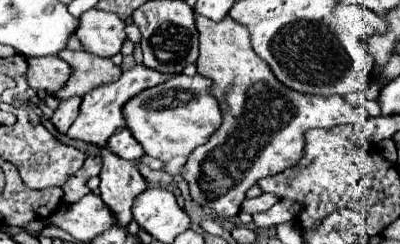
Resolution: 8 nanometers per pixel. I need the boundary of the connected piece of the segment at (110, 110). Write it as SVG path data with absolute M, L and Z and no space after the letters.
M136 65L134 69L130 71L124 71L122 77L114 83L108 83L108 85L102 85L90 93L86 93L82 97L82 105L80 105L80 115L78 119L72 123L72 127L68 129L68 137L74 139L74 141L84 141L84 143L92 143L96 147L102 147L110 135L118 129L124 127L124 117L122 117L122 105L124 101L128 101L132 95L140 93L142 89L148 89L148 87L154 87L156 83L162 83L164 79L170 79L174 75L164 75L164 73L158 73L158 71L152 71L144 65Z

